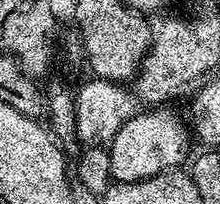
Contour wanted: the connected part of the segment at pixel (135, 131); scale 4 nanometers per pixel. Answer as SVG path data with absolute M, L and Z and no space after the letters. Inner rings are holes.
M155 106L152 112L139 110L135 116L129 118L117 130L116 136L110 140L109 151L111 153L111 179L120 184L132 184L138 180L144 180L155 176L159 172L170 172L178 169L183 159L187 156L188 129L184 121L178 120L167 106Z

